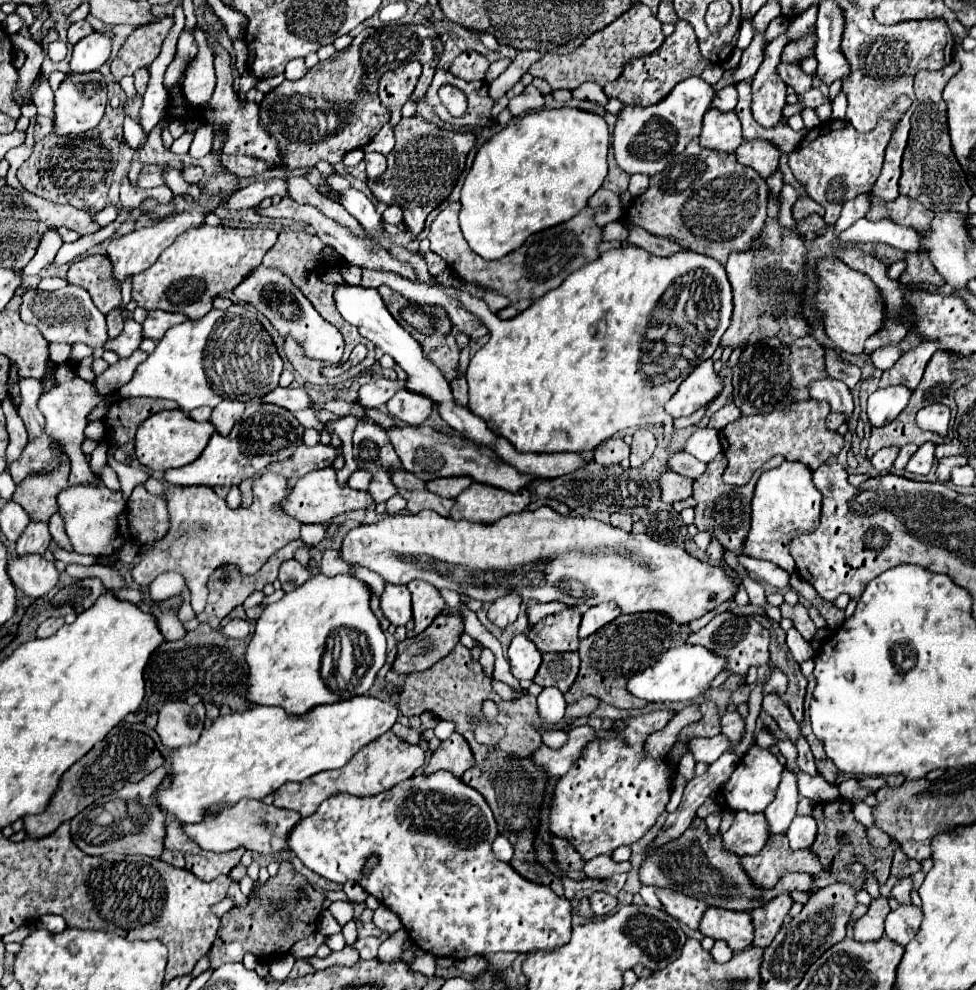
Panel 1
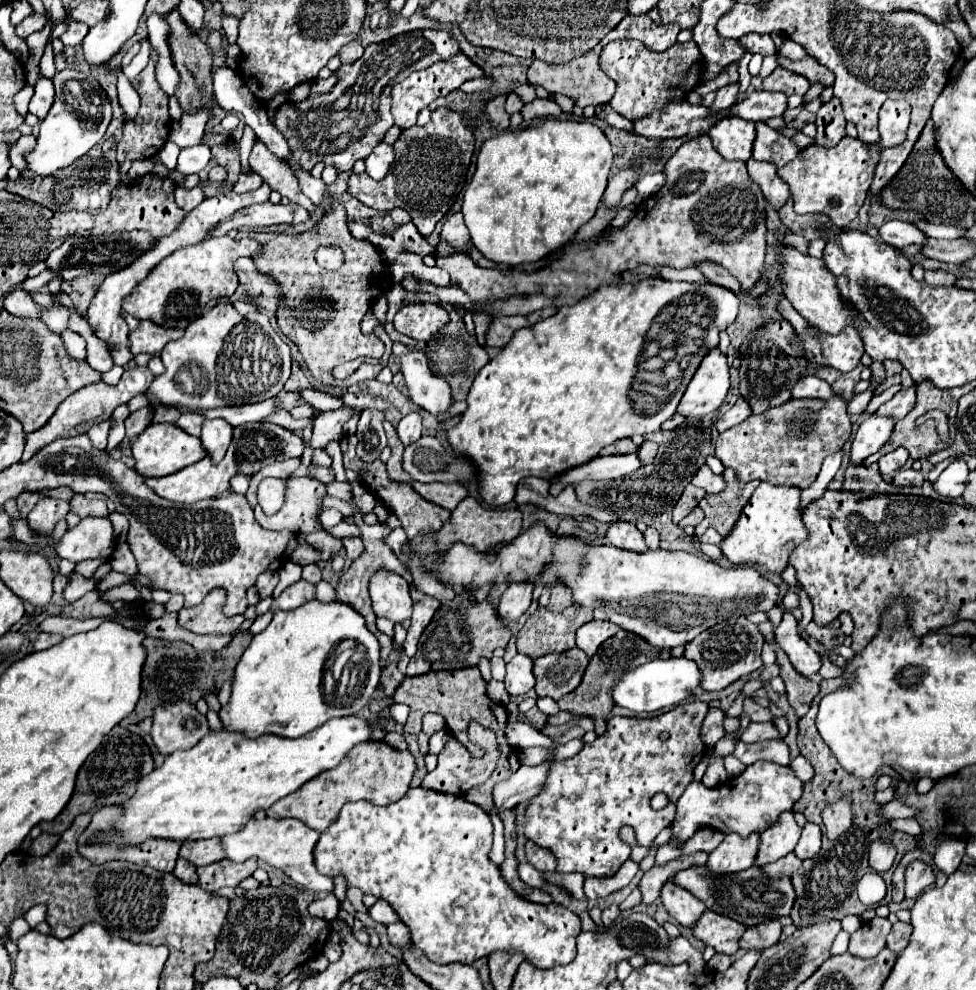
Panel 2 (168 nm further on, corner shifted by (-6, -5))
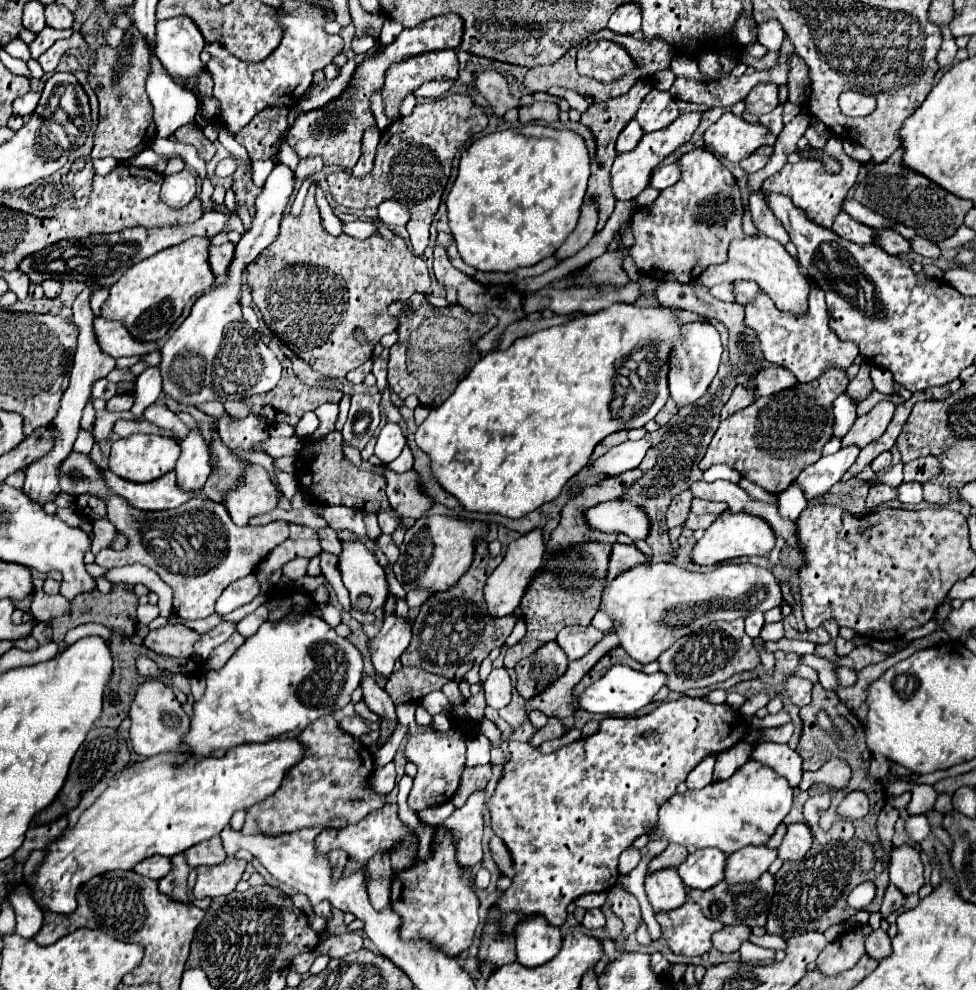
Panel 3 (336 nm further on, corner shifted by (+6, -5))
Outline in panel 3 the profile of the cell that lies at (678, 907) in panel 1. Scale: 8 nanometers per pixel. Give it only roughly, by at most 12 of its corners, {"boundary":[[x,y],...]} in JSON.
{"boundary":[[676,869],[646,877],[654,911],[684,905],[686,891]]}

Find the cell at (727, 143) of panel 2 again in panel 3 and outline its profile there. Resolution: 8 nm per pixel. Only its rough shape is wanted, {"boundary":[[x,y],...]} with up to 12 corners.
{"boundary":[[724,113],[704,141],[740,163],[776,137],[760,123]]}

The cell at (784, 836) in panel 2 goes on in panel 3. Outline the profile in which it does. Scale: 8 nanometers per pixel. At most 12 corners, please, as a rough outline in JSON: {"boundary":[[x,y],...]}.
{"boundary":[[744,847],[724,867],[728,885],[756,881],[776,859],[768,847]]}

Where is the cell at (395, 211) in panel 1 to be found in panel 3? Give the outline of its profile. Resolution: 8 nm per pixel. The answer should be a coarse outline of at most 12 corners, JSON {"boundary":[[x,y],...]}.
{"boundary":[[398,201],[378,205],[378,217],[388,227],[406,225],[410,211]]}

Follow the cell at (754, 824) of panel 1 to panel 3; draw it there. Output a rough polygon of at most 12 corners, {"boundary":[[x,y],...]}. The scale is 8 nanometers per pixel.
{"boundary":[[700,849],[678,875],[686,889],[712,889],[724,877],[724,853]]}

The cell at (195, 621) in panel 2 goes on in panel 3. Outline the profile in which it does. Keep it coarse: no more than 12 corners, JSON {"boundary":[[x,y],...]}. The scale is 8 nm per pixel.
{"boundary":[[184,625],[150,631],[144,647],[166,657],[190,657],[200,635]]}

